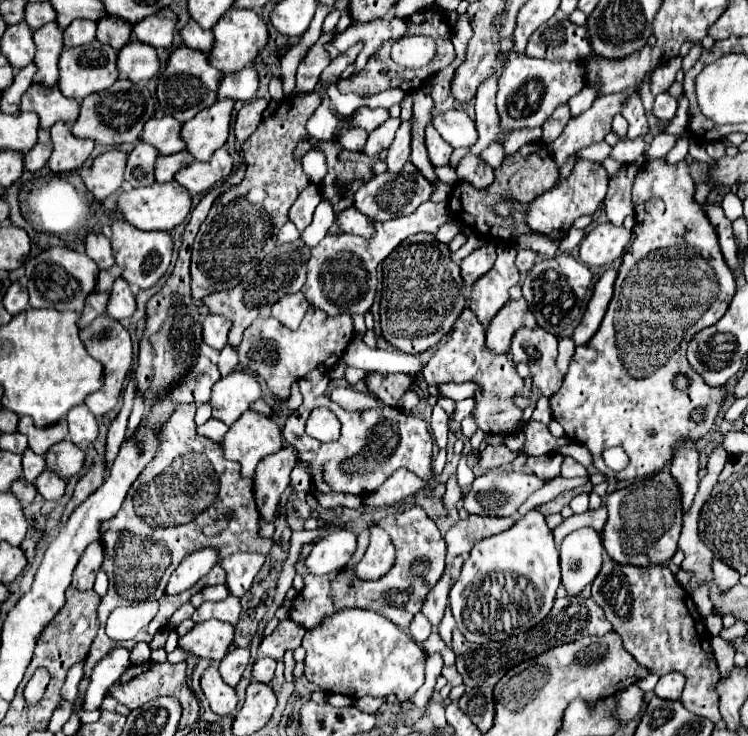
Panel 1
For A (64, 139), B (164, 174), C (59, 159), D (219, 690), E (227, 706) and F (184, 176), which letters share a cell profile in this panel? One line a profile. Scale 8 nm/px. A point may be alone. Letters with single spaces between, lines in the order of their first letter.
A C
B
D E
F

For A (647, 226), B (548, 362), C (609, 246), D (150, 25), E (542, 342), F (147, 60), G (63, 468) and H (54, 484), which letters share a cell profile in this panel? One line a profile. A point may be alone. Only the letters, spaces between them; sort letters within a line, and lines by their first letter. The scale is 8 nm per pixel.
A
B E
C
D
F
G
H

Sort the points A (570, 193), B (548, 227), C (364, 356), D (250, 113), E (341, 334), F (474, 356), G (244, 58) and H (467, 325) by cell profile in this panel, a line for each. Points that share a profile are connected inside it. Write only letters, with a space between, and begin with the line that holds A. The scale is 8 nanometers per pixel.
A B
C
D
E
F H
G

